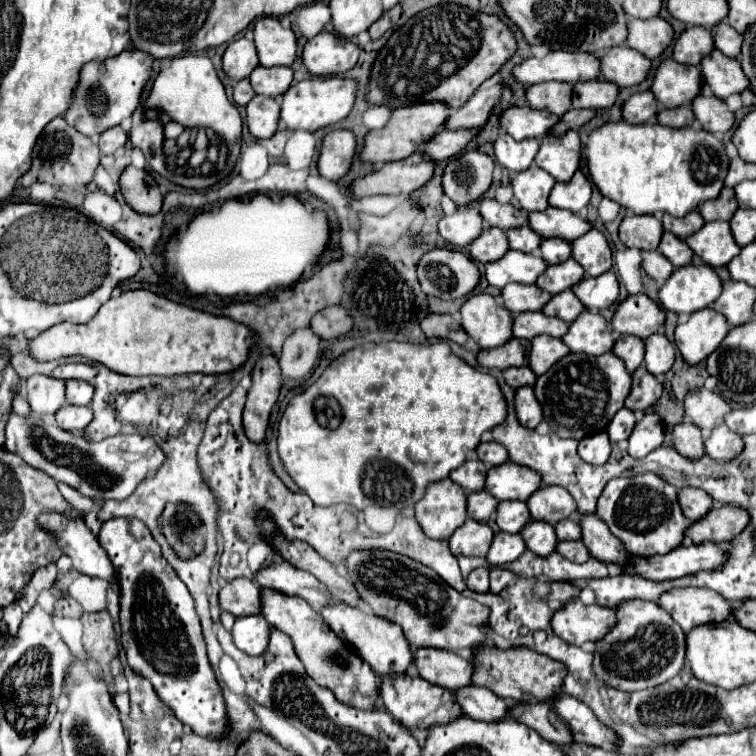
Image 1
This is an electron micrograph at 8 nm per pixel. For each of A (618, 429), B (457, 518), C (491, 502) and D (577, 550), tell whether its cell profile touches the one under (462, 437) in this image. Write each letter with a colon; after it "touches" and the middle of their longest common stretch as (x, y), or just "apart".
A: apart
B: touches (426, 490)
C: apart
D: apart

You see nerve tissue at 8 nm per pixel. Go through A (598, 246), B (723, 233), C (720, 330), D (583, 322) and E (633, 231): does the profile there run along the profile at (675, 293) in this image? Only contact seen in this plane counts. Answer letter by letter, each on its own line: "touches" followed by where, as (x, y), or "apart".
A: apart
B: touches (707, 264)
C: touches (695, 311)
D: apart
E: apart

